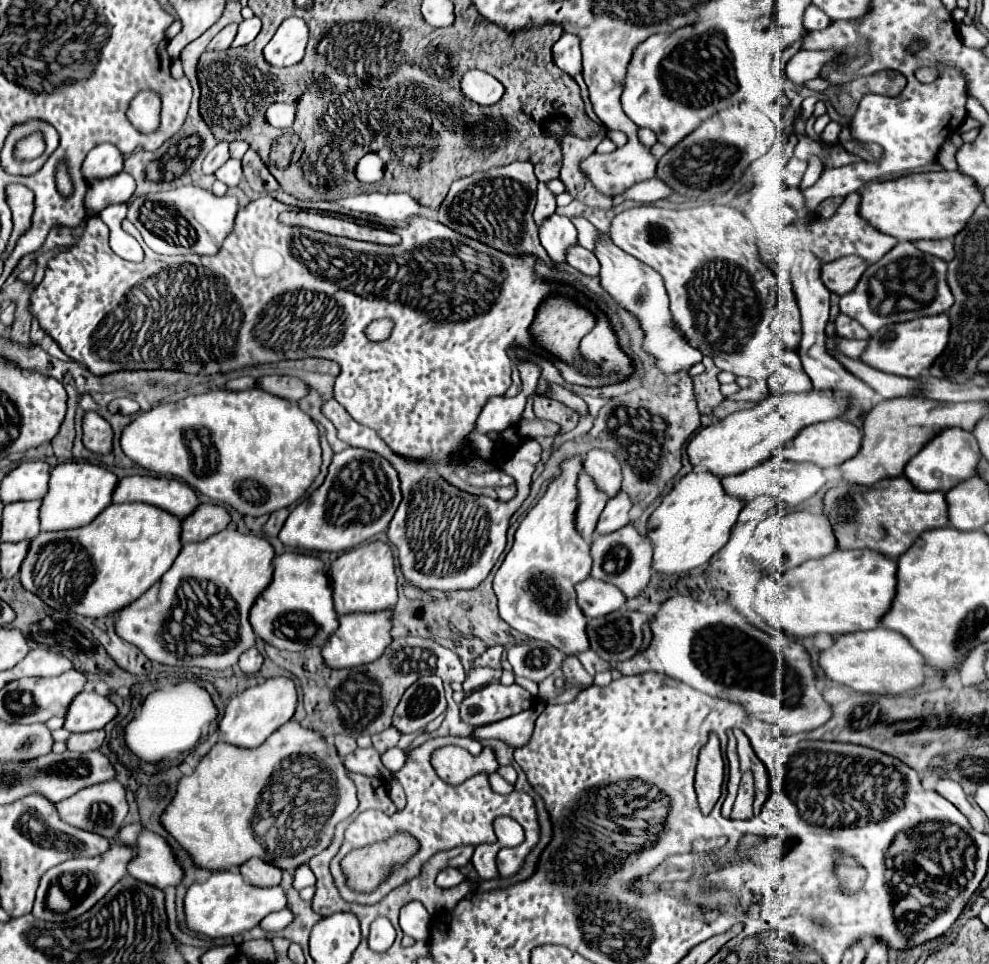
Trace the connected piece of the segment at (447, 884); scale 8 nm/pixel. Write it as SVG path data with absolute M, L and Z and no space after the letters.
M448 867L448 869L442 869L442 871L438 873L438 877L436 877L436 885L438 885L438 887L444 887L444 889L450 889L450 887L460 885L464 879L466 879L466 877L464 877L458 869Z

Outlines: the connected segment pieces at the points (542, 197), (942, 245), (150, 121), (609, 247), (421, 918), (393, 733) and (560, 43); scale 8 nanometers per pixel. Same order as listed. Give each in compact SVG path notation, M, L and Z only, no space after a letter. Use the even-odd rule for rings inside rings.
M540 183L538 185L538 203L536 203L536 209L534 209L534 219L536 219L538 227L554 213L554 209L556 209L554 195L546 187L546 183Z
M924 239L924 241L916 241L914 245L920 251L926 251L926 253L930 253L930 255L934 255L946 263L950 259L954 259L954 243L950 239L938 239L938 241L926 241Z
M142 91L134 97L128 109L128 117L142 133L152 133L160 123L160 99L154 91Z
M600 233L600 239L596 243L596 257L600 261L600 287L610 295L616 307L628 311L640 323L644 331L642 349L654 359L654 367L662 375L674 375L682 369L690 369L692 365L700 363L702 353L694 349L680 331L674 331L674 327L670 327L672 315L668 309L668 295L662 277L648 265L618 249L608 237L608 233Z
M410 901L400 911L400 927L416 941L428 939L428 911L420 901Z
M388 727L386 731L376 733L376 735L372 737L372 747L382 755L382 753L386 753L388 749L392 749L392 747L398 743L398 739L400 739L400 733L398 733L394 727Z
M562 33L562 37L552 47L554 63L566 71L568 75L582 73L582 55L580 55L580 39L572 33Z

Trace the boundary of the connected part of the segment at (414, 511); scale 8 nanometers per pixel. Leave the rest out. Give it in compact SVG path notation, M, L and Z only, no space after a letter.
M336 399L326 401L322 413L338 429L338 439L348 443L350 447L368 449L382 455L398 471L402 483L402 503L398 505L398 511L390 521L386 535L398 547L404 577L420 589L454 591L478 587L506 547L510 517L530 495L534 465L540 461L540 445L534 439L526 439L512 453L512 457L504 461L502 467L514 467L518 493L510 501L502 503L486 495L470 495L454 485L448 485L448 481L440 477L434 465L406 461L400 455L394 455L394 451L390 451L390 447L386 447L386 443L370 427L356 423Z

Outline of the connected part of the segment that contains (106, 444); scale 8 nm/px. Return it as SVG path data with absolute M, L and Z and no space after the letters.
M96 413L84 415L84 447L96 453L110 453L112 451L112 429L110 425Z

